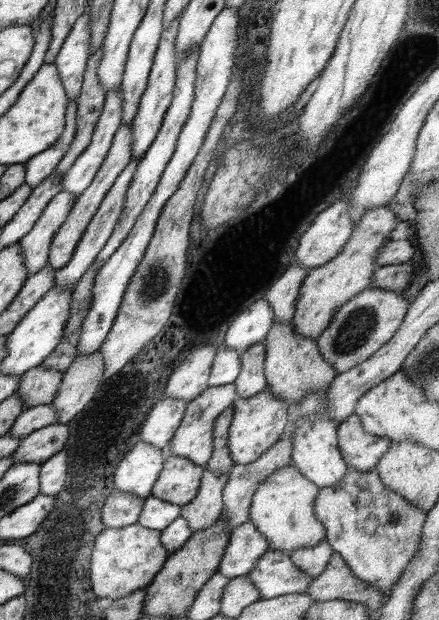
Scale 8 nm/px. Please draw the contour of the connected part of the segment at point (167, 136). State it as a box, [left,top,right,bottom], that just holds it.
[94,45,200,269]

